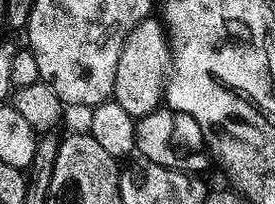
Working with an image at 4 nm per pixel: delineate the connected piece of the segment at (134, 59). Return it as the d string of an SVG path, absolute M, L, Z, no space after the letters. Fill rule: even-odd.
M156 18L138 22L122 46L122 55L118 57L118 70L114 73L112 96L134 117L142 117L161 107L166 96L166 85L170 79L170 65L174 52L170 47L170 33Z

